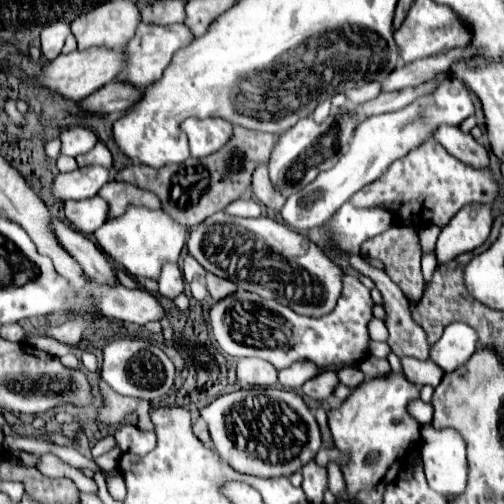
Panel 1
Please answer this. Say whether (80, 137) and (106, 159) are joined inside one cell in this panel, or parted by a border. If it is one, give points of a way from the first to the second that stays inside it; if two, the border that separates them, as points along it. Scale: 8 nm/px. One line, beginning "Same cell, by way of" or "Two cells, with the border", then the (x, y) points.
Two cells, with the border (75, 157), (85, 154), (86, 152), (92, 150), (92, 148), (94, 148), (94, 146), (97, 144), (97, 141)

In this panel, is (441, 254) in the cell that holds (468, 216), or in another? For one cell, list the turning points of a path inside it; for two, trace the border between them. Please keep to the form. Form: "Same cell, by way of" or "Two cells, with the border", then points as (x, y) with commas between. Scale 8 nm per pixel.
Same cell, by way of (452, 233)

